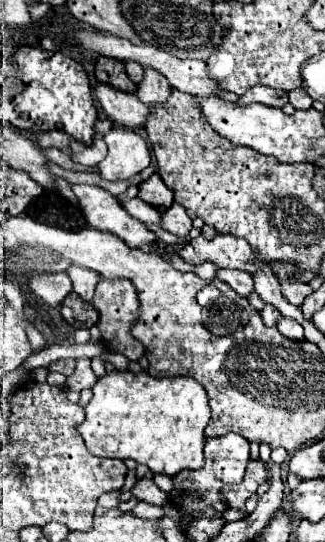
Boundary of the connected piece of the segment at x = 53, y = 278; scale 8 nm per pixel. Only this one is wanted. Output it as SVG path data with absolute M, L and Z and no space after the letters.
M50 273L42 277L34 277L30 281L30 289L50 307L60 307L62 301L72 291L72 281L68 273Z

